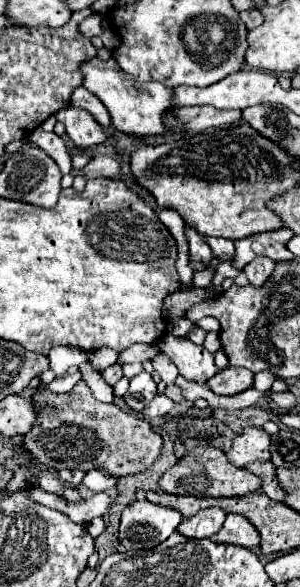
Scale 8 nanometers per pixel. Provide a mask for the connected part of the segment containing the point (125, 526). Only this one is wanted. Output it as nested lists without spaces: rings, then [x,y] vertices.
[[[133,501],[125,507],[119,525],[119,541],[125,549],[153,549],[177,531],[183,521],[179,511],[153,505],[149,501]]]

